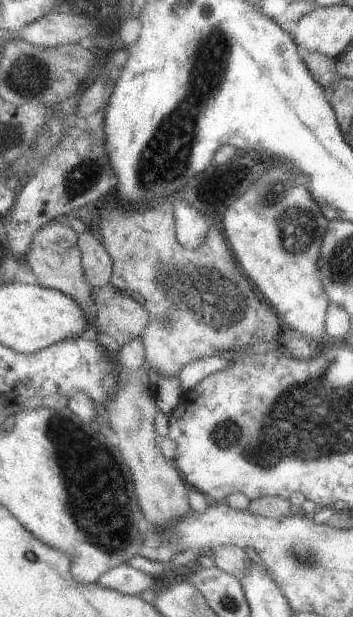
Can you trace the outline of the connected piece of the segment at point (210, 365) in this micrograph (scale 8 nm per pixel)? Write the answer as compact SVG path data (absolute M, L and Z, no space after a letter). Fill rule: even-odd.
M228 355L204 356L185 364L176 374L181 392L194 388L208 373L226 368Z

